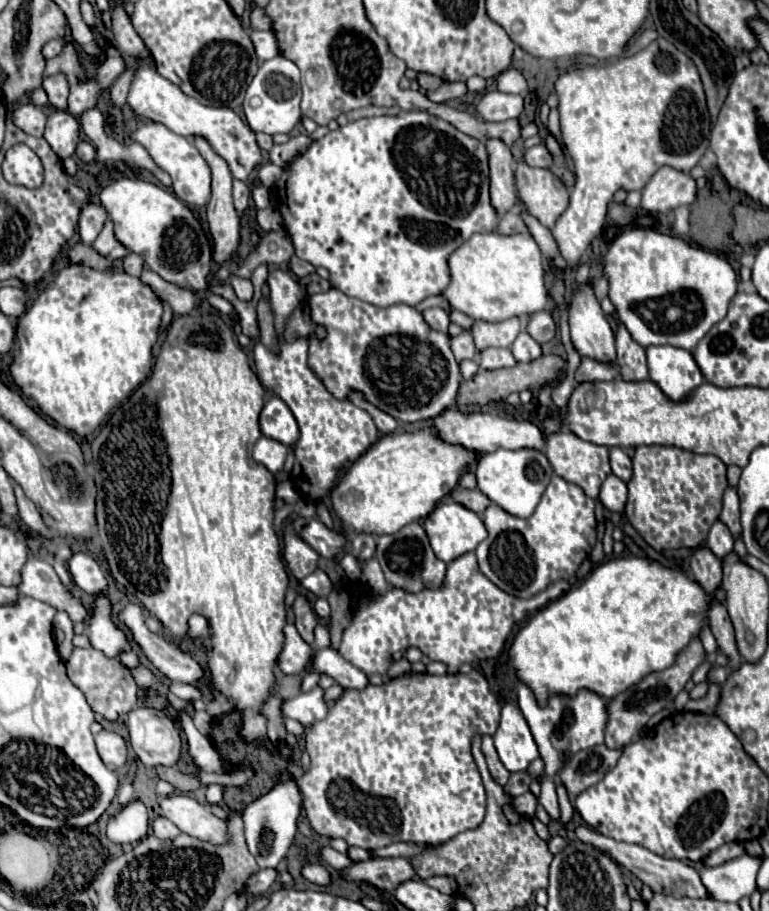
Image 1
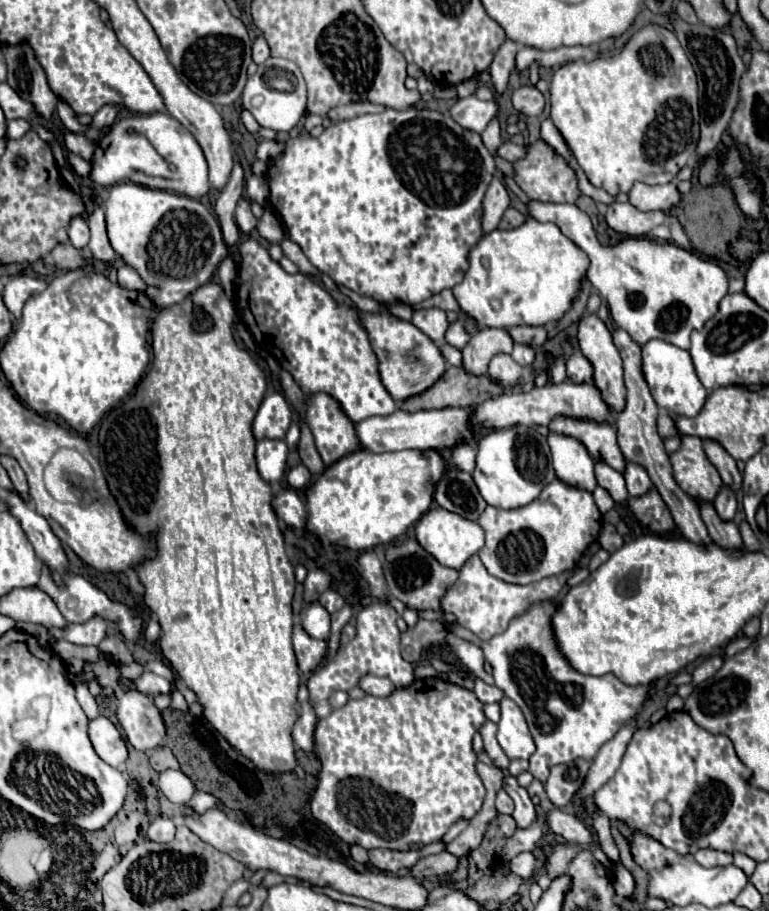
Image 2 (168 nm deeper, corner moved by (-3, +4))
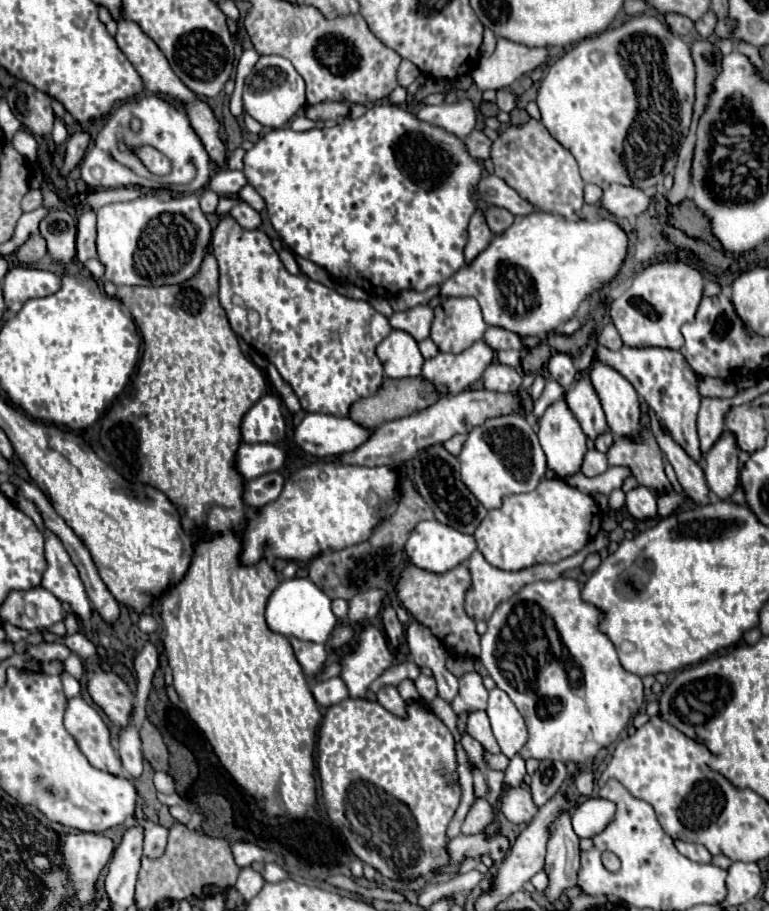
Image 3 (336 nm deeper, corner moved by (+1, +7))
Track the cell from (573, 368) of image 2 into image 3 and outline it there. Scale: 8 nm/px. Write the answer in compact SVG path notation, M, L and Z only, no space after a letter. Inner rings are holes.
M553 354L547 368L551 378L555 378L565 388L571 388L577 382L577 368L569 354Z

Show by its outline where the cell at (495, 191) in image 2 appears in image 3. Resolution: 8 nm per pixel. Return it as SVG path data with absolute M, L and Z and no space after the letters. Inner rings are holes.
M477 210L473 216L471 216L471 222L469 222L469 244L465 246L465 260L471 262L481 250L487 248L487 244L491 242L491 230L487 226L487 220L485 220L485 212L483 210Z

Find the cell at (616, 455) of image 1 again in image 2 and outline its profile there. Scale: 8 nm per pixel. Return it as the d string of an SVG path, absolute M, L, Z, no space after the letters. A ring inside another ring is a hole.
M627 463L627 471L625 471L625 481L627 481L627 491L629 497L641 497L647 491L653 489L651 479L647 477L643 467L637 467L633 463Z

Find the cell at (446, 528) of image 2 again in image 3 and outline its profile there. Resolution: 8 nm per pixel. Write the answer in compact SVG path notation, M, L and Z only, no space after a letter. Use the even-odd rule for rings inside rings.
M425 520L425 522L419 522L413 532L409 534L407 538L407 544L405 544L405 552L409 556L409 560L423 568L423 570L429 570L429 572L447 572L455 566L459 566L461 562L465 562L473 552L475 552L477 544L475 544L475 538L473 536L465 536L463 532L457 532L455 528L449 528L447 524L441 524L439 520Z

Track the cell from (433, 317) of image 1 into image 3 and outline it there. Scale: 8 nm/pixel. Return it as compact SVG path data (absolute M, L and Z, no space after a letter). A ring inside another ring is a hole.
M429 304L425 306L415 306L405 312L395 312L389 318L389 324L395 330L405 330L409 332L417 342L429 338L429 328L433 324L433 308Z

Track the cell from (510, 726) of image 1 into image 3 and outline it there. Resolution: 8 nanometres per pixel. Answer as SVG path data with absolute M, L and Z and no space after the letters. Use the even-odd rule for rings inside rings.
M493 688L489 692L487 716L491 720L491 728L501 746L501 752L507 758L519 754L519 750L525 746L527 740L527 728L523 716L503 690Z

